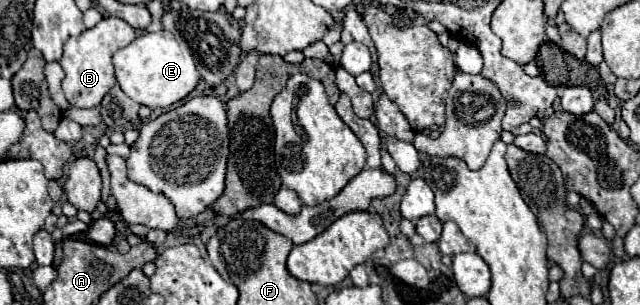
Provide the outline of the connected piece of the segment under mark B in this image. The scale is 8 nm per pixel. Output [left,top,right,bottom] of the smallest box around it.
[61,17,137,107]

